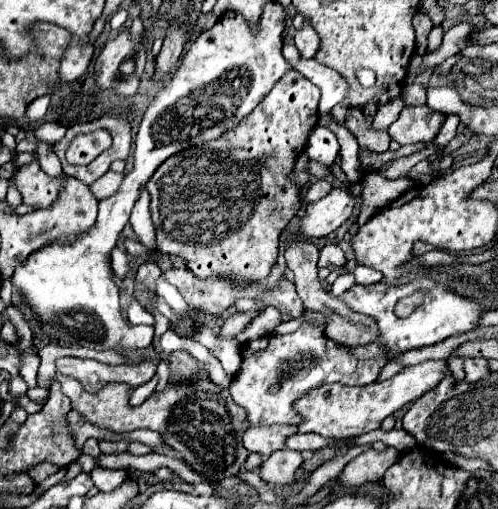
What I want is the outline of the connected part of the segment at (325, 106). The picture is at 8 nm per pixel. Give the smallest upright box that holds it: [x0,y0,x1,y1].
[282,44,349,114]

